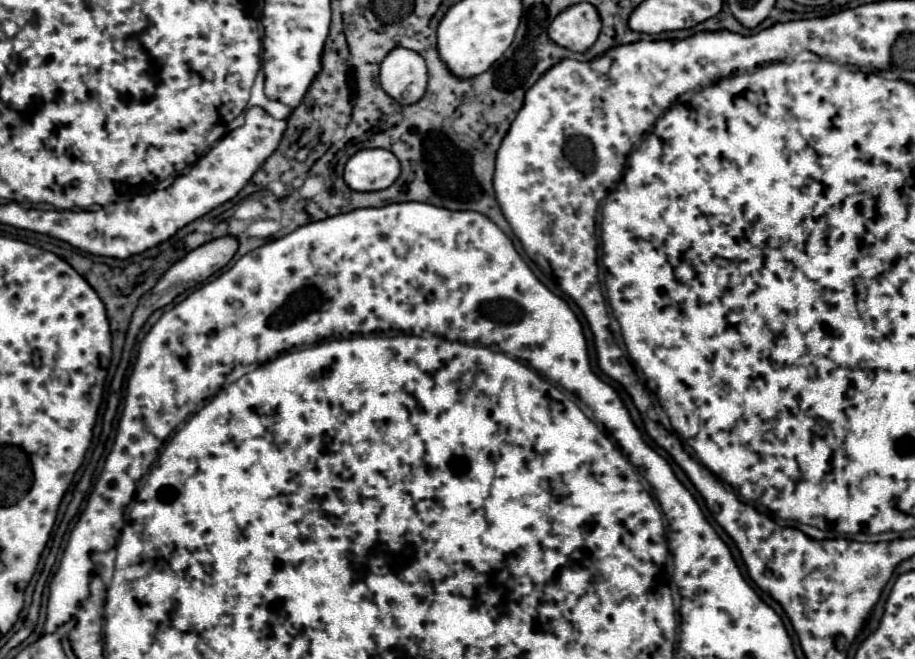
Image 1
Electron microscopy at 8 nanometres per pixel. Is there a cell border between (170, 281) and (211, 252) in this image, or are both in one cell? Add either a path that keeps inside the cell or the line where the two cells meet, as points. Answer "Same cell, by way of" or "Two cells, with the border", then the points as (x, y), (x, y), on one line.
Same cell, by way of (188, 266)

